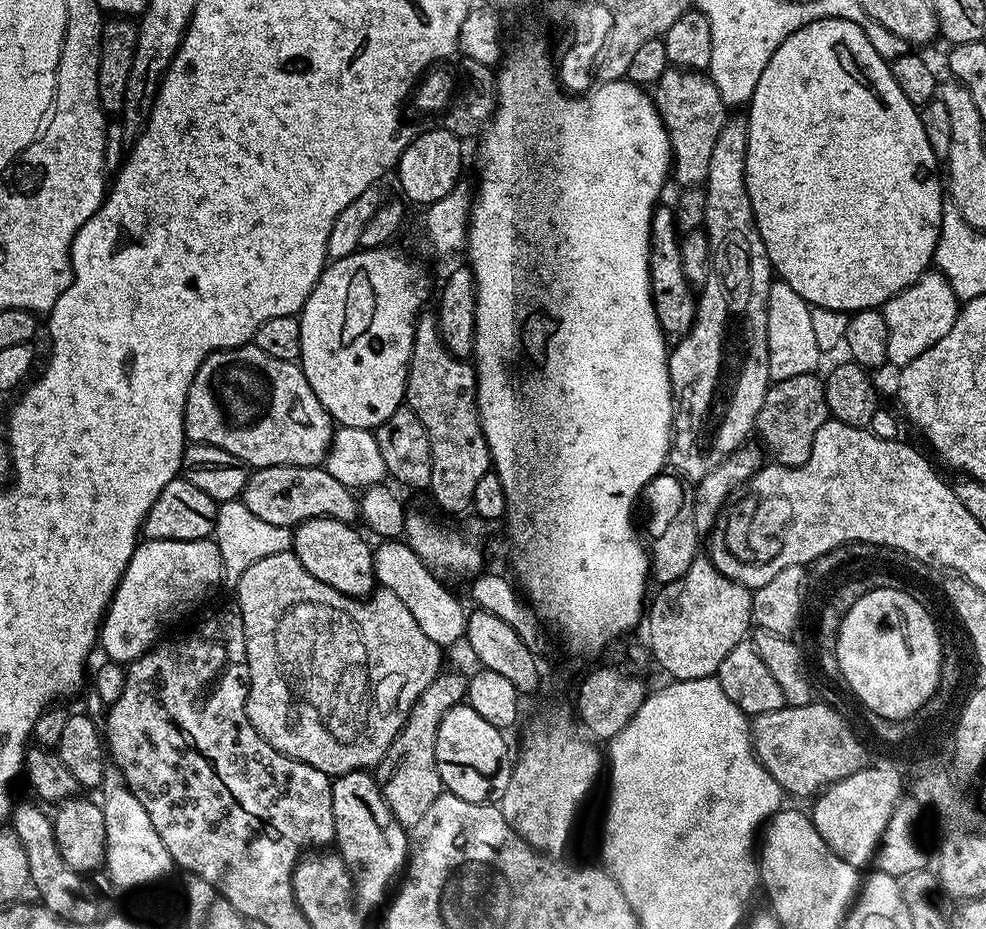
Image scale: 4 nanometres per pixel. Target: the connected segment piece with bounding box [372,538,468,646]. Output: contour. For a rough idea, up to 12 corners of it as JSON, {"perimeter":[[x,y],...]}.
{"perimeter":[[403,539],[372,554],[377,585],[414,614],[430,642],[461,643],[459,598]]}

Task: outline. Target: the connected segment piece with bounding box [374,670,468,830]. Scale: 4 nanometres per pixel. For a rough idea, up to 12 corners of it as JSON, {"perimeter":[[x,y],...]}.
{"perimeter":[[440,671],[374,769],[406,830],[442,785],[438,726],[467,695],[465,673]]}

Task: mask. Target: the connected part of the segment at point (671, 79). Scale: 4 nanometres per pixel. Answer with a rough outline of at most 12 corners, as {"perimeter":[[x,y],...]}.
{"perimeter":[[669,66],[654,103],[671,175],[703,185],[730,115],[704,72]]}

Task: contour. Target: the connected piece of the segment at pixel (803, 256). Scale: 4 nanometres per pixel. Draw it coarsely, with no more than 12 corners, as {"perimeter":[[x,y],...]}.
{"perimeter":[[857,24],[790,34],[746,105],[773,273],[880,308],[946,203]]}

